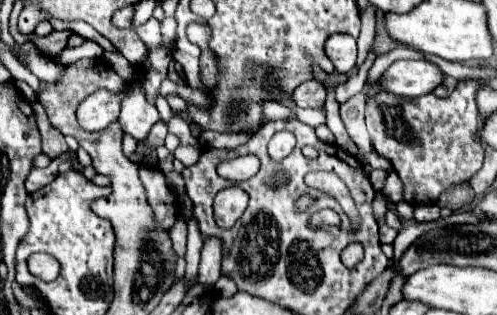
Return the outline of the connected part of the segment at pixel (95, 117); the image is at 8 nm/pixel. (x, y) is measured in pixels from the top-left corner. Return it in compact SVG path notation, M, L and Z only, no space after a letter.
M108 91L94 93L86 97L78 107L78 123L86 131L100 131L106 125L114 123L120 115L120 101L124 93L112 95Z

